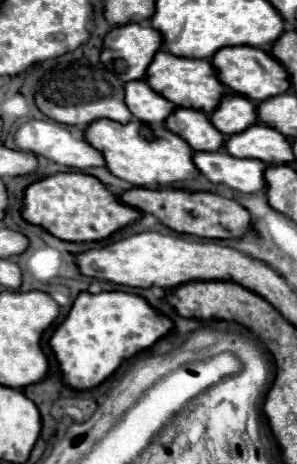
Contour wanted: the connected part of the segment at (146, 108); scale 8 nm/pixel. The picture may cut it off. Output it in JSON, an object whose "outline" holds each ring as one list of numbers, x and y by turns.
{"outline":[[134,80,126,84,126,104,134,118,144,124,164,122,176,108,170,100,154,92,146,80]]}

